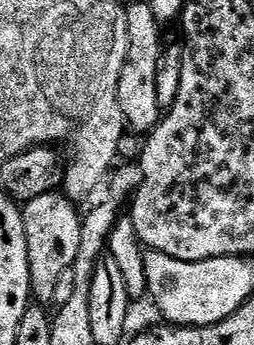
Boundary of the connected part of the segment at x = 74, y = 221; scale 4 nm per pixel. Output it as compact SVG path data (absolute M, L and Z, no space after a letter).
M58 191L41 194L33 202L22 205L23 225L25 226L25 246L29 258L29 282L32 297L47 306L52 303L54 290L61 274L72 269L77 250L81 248L81 212L66 195Z

